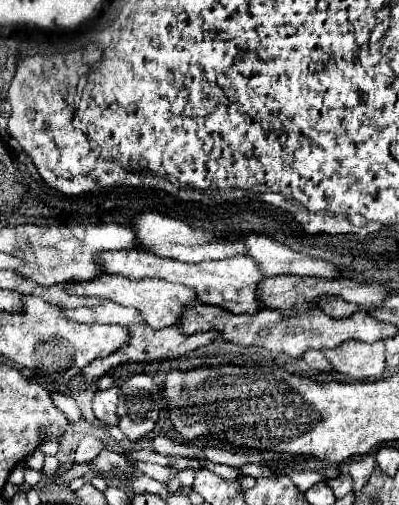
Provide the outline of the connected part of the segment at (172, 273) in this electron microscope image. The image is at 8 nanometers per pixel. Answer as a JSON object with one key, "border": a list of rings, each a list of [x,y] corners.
{"border":[[[131,249],[131,251],[119,251],[119,253],[103,253],[99,255],[99,263],[105,267],[107,273],[119,273],[131,279],[143,279],[143,277],[157,277],[165,279],[171,283],[187,285],[191,287],[199,301],[207,305],[221,307],[229,313],[247,313],[247,315],[257,315],[263,311],[263,305],[259,305],[259,281],[263,281],[263,271],[251,257],[231,257],[223,261],[201,261],[201,263],[181,263],[175,259],[159,257],[151,251],[143,249]]]}

